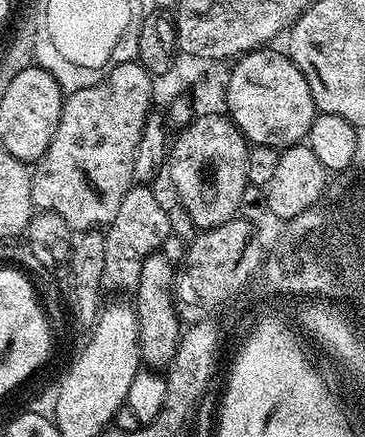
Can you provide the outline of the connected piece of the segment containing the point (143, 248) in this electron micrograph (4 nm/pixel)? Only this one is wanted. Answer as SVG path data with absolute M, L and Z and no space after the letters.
M149 186L130 188L123 202L119 202L119 214L115 214L113 221L104 229L102 289L132 293L139 282L145 259L160 250L163 242L171 235L171 222L166 205L163 206L157 201L153 190Z

